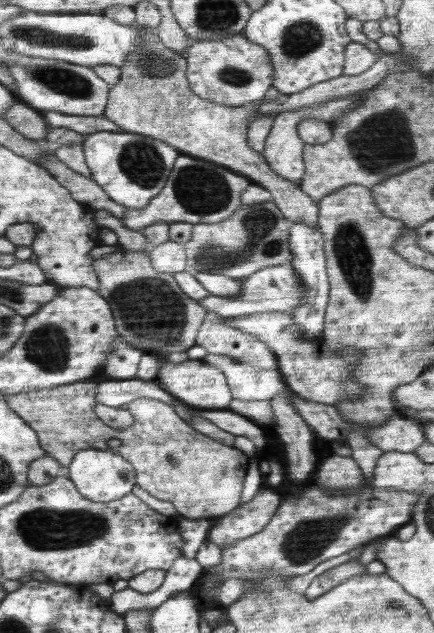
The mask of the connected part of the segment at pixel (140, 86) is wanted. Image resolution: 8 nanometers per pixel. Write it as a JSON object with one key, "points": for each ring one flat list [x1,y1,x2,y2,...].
{"points":[[140,26,140,31,142,31,142,44,130,52,128,60,120,68,120,80,110,88,108,103,106,103,106,109,104,109,102,116,116,123,120,128,124,128,126,132,154,137,154,139,172,145,180,153,212,161,212,163,223,166,232,172,242,174,253,183,264,187,272,195,272,201,276,208,290,223,301,222,307,227,319,228,317,225,319,210,316,201,305,195,298,186,291,185,290,182,276,176,276,173,268,167,264,155,256,153,256,151,252,151,252,147,248,147,246,133,250,125,250,114,254,114,262,104,270,101,270,97,262,98,252,104,242,105,239,108,218,105,198,97,196,93,192,93,186,77,187,61,185,56,164,46,162,34,158,30,148,26]]}

